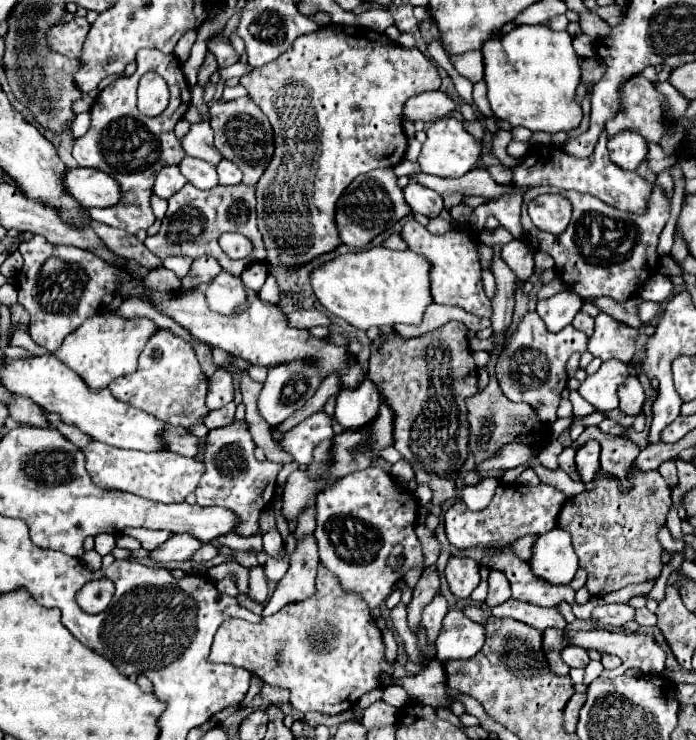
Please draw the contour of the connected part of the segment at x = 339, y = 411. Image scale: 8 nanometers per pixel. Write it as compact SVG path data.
M363 378L355 388L343 388L337 394L333 416L343 428L353 430L355 426L363 426L363 422L375 418L377 410L379 410L379 390L369 378Z

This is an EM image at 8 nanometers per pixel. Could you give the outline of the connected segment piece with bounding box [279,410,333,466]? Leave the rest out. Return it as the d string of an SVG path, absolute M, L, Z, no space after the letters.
M319 410L309 418L305 418L301 424L297 424L295 428L291 428L279 444L283 446L283 450L291 452L299 464L307 466L313 462L313 450L321 442L331 438L333 438L333 416Z

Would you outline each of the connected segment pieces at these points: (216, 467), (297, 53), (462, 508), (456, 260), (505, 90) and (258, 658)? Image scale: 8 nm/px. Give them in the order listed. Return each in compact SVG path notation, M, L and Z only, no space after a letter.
M233 420L231 426L223 426L217 430L209 430L203 442L203 464L205 472L195 490L199 506L223 506L235 512L239 524L235 526L235 534L239 536L255 536L259 532L259 514L265 506L271 504L277 488L277 474L283 464L257 460L255 458L255 442L249 434L247 420Z
M329 24L329 26L323 26L323 28L319 28L317 32L309 32L309 34L301 34L293 44L291 44L291 48L287 48L287 52L285 54L281 54L277 60L273 60L273 62L269 62L269 64L265 64L265 66L261 66L261 68L255 68L255 70L251 70L249 74L245 74L243 78L241 78L241 84L247 88L247 92L249 92L249 96L255 100L255 104L259 104L261 108L263 108L263 112L267 114L267 118L269 118L269 122L271 122L271 126L273 126L273 130L275 130L275 156L273 156L273 160L271 160L271 166L267 166L267 170L265 170L265 174L263 174L263 180L259 180L257 182L257 186L255 186L255 190L257 190L257 224L259 224L259 232L263 234L263 240L265 240L265 246L267 246L267 264L269 266L277 266L277 264L307 264L307 262L311 262L313 258L317 258L319 254L325 254L325 252L331 252L333 248L337 248L341 242L339 242L339 232L337 232L337 226L335 226L335 202L339 200L339 196L343 194L343 190L351 184L351 180L355 178L355 176L359 176L359 174L365 174L365 172L369 172L369 170L375 170L375 168L369 168L369 166L379 166L379 168L391 168L391 166L395 166L395 164L399 164L401 160L403 160L403 154L405 154L405 150L407 150L407 136L405 136L405 132L403 132L403 126L401 126L401 122L403 122L403 102L409 98L409 96L415 96L415 94L421 94L421 92L427 92L427 90L437 90L439 86L441 86L441 76L439 76L439 72L437 72L437 68L431 64L431 60L427 58L427 56L423 56L417 48L403 48L403 46L399 46L397 42L393 42L393 40L389 40L389 38L385 38L383 34L379 34L379 32L373 32L373 30L367 30L367 28L357 28L355 32L353 30L349 30L349 28L341 28L341 26L335 26L335 24Z
M549 484L539 486L497 486L495 496L489 504L489 514L477 514L471 512L465 502L455 502L445 512L445 534L449 542L463 550L463 548L475 548L479 544L491 544L491 546L509 546L513 540L525 534L543 534L547 530L555 528L555 518L559 508L567 496Z
M415 218L407 220L401 238L407 242L407 248L425 256L431 264L429 270L429 284L431 284L431 296L437 304L449 304L459 306L471 314L491 318L493 308L491 300L483 292L483 280L481 280L481 262L479 262L479 242L475 234L469 228L453 228L445 234L431 234L425 226L421 226Z
M545 24L517 26L507 34L485 40L481 54L485 62L485 84L493 114L511 126L525 126L533 132L559 132L579 126L583 114L575 102L581 68L571 46L569 32L555 32Z
M319 566L315 598L287 604L283 610L263 618L259 624L251 624L239 618L225 620L215 634L209 660L247 668L255 672L259 678L263 678L265 682L267 676L275 676L273 684L291 692L289 702L299 712L313 710L321 714L339 714L353 708L365 692L379 688L381 674L393 672L393 666L385 662L383 648L385 646L383 646L381 632L375 626L375 620L367 610L367 606L363 606L363 600L355 598L355 594L343 594L343 590L339 590L339 584L335 582L335 576L327 574L327 570Z

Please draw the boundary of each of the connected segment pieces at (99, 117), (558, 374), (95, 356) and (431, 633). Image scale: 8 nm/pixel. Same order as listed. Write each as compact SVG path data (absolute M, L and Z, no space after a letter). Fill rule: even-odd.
M141 50L137 54L135 74L129 78L117 78L115 82L111 82L107 88L101 90L95 104L91 106L91 128L87 130L87 134L75 140L73 158L79 162L79 166L99 168L111 174L121 186L121 200L109 208L89 209L89 215L93 220L99 220L113 228L121 228L131 234L135 234L137 230L147 230L155 222L149 204L149 198L153 194L155 174L165 166L179 164L185 156L173 128L189 108L189 100L191 100L191 92L187 90L187 80L181 70L179 58L173 54L167 56L159 50ZM145 72L157 72L161 78L165 78L167 86L171 88L171 100L163 116L147 118L137 110L135 92L137 92L139 78Z
M535 312L525 314L525 318L509 336L503 352L497 358L495 374L503 394L513 402L529 404L535 410L535 416L539 418L539 422L543 422L549 428L557 420L561 392L567 386L565 364L571 354L585 352L587 342L589 338L583 332L575 330L573 326L565 326L563 330L553 334L545 328L543 320Z
M99 312L99 314L95 314L95 318L89 318L87 322L83 322L83 326L79 326L75 332L71 332L65 338L65 342L61 344L61 348L57 352L53 352L53 356L57 356L73 372L77 372L91 390L103 390L109 386L111 380L135 372L137 358L139 358L141 350L145 348L147 338L155 330L157 330L157 326L149 318L127 320L127 318L115 316L111 312Z
M437 596L433 602L429 602L423 610L423 618L421 618L421 626L425 630L425 638L427 638L427 646L435 648L435 640L439 636L441 630L441 620L447 612L447 602L443 596Z

